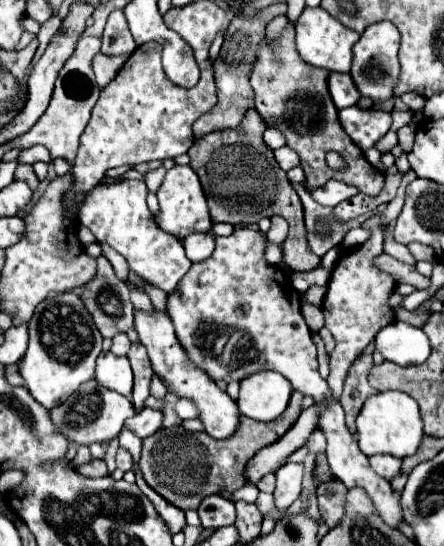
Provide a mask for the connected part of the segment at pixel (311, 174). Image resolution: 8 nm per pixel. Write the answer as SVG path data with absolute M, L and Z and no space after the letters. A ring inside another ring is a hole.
M287 25L287 29L283 31L281 39L275 43L273 49L269 49L265 41L259 47L257 61L251 73L251 85L255 91L255 109L265 119L267 125L277 125L285 133L287 145L295 149L297 155L301 157L301 167L305 171L305 187L315 189L335 177L343 183L357 187L365 195L377 197L385 187L385 175L375 167L371 167L363 151L343 131L337 107L333 105L327 91L327 75L329 71L317 69L301 59L299 51L295 49L295 31L291 25ZM275 59L281 59L281 63L277 63ZM327 151L341 153L349 167L343 171L329 169L325 163Z

